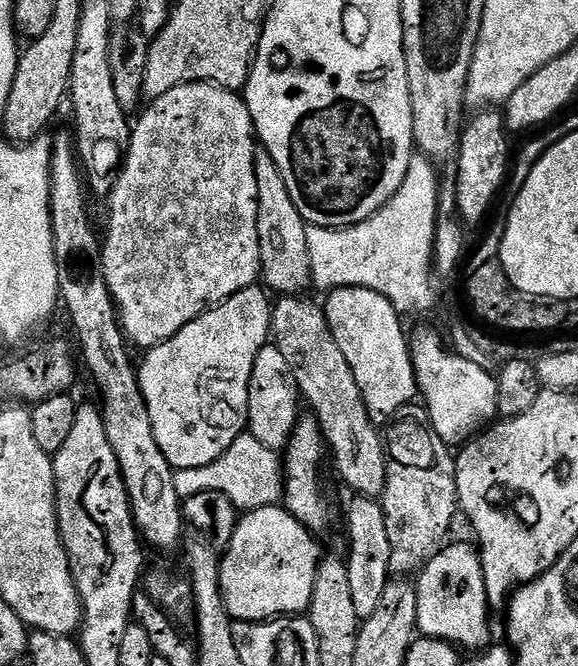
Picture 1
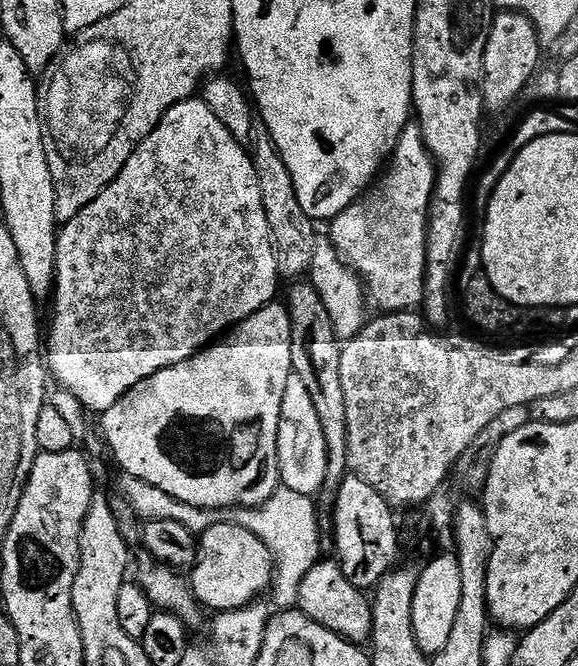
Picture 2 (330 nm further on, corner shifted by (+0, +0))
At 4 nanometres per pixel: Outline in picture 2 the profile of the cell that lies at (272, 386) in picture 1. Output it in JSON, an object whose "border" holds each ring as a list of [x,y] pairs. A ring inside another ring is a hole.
{"border":[[[293,374],[290,382],[286,382],[286,390],[282,394],[282,414],[278,422],[278,466],[281,485],[295,490],[298,494],[315,497],[326,482],[327,461],[326,437],[322,434],[322,422],[318,419],[314,402],[310,398],[310,389],[303,384],[302,378]]]}

